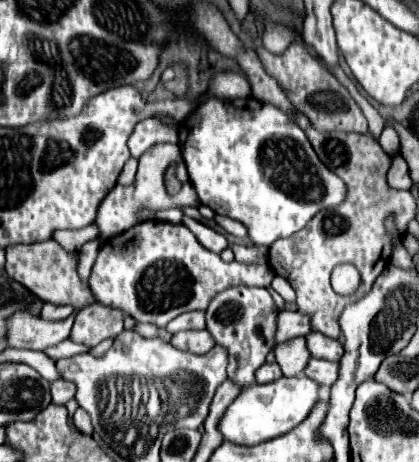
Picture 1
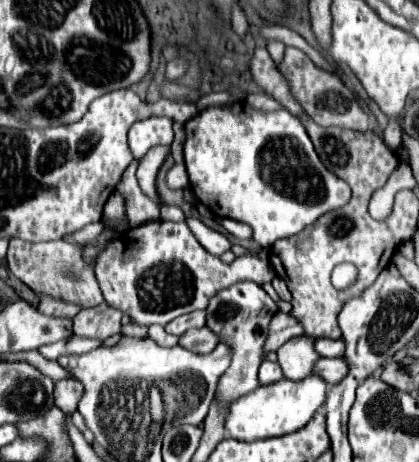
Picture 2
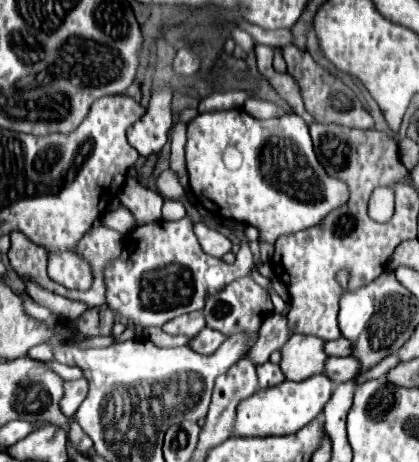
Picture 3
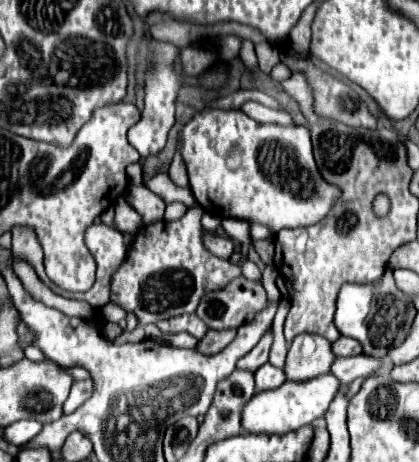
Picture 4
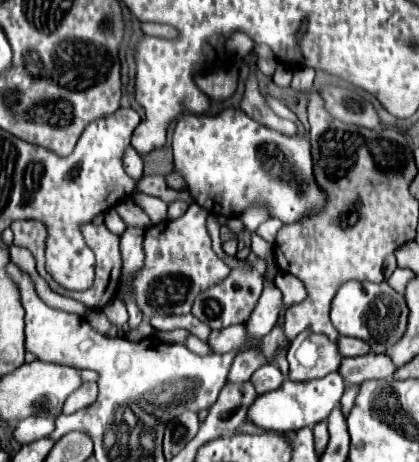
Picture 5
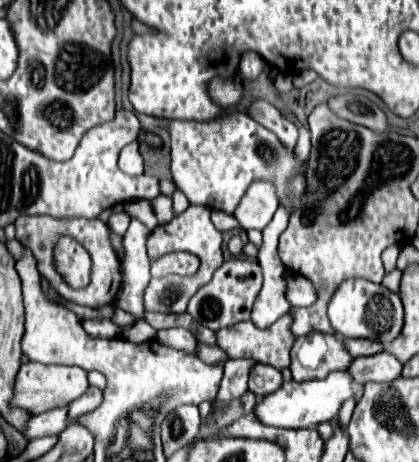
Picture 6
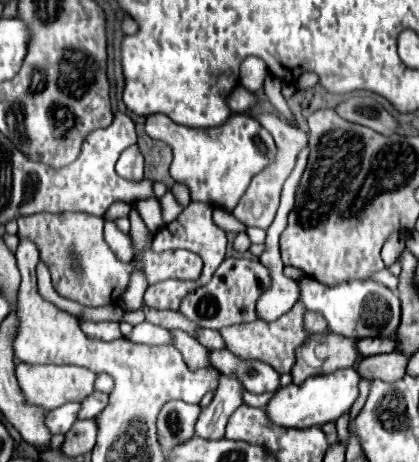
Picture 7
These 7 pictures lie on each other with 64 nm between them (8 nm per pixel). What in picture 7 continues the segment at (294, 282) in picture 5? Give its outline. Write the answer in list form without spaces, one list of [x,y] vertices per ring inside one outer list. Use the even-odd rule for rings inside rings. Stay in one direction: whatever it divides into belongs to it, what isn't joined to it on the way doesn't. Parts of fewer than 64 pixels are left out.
[[[300,278],[300,286],[300,302],[306,306],[306,310],[320,312],[328,322],[328,330],[334,334],[342,334],[348,338],[366,338],[380,334],[386,336],[396,332],[400,324],[398,296],[374,280],[348,280],[336,286],[326,286],[312,278]]]

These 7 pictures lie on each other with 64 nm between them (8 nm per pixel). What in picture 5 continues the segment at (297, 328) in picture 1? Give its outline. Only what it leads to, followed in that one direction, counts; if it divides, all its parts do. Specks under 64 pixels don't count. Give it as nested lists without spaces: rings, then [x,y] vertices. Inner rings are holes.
[[[256,350],[238,354],[234,358],[232,366],[230,366],[230,372],[228,372],[226,382],[228,384],[244,384],[244,382],[248,382],[250,376],[254,374],[254,370],[260,368],[264,362],[266,362],[264,356],[260,356],[260,352],[256,352]]]

